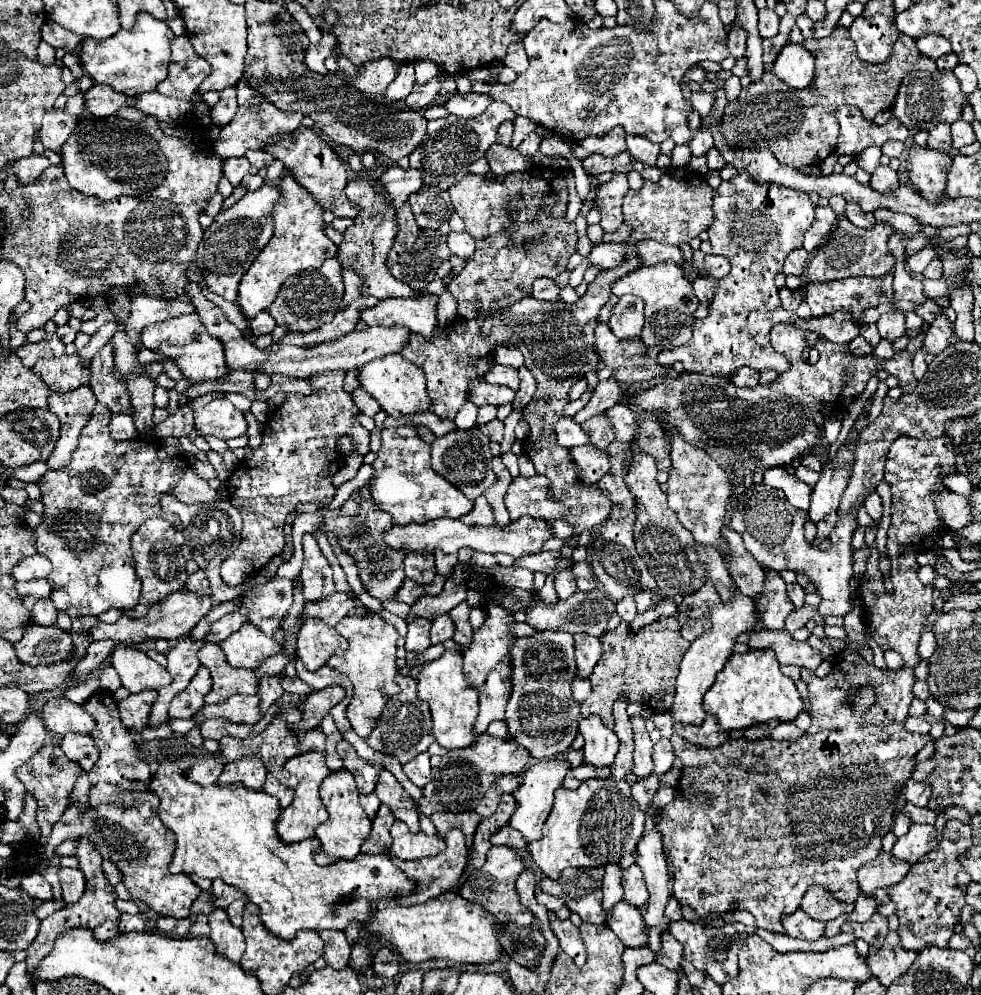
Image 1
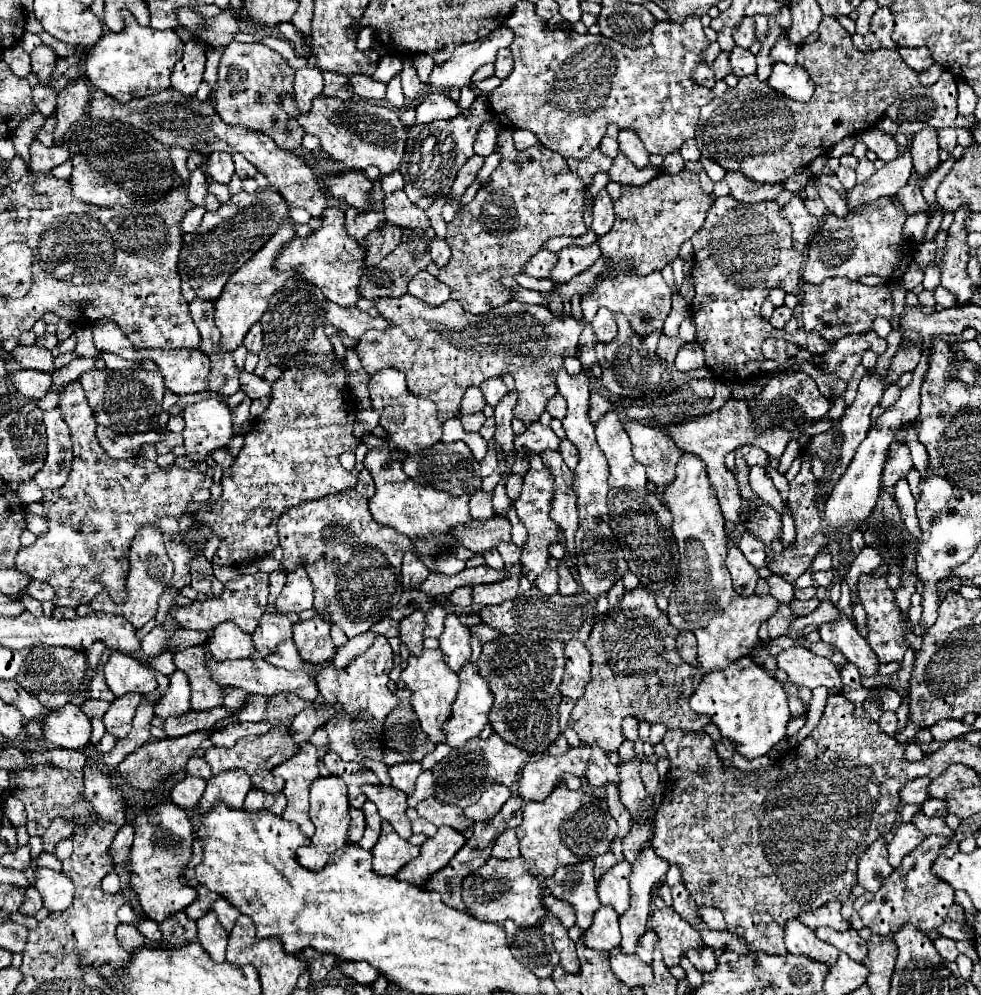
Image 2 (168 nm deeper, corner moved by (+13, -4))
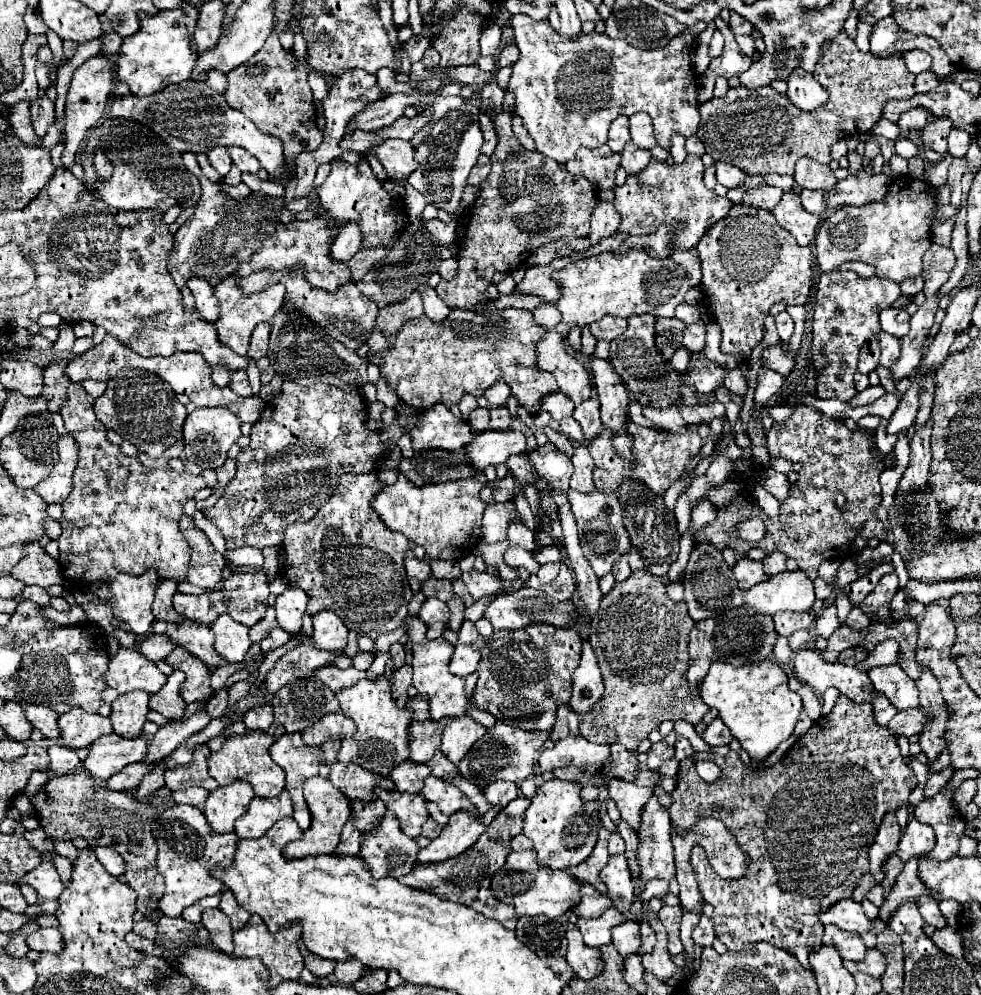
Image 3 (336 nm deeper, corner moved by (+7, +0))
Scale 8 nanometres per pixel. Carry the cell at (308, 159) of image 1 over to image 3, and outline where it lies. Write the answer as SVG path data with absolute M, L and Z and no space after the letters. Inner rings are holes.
M185 79L151 97L141 97L141 99L133 97L131 93L115 93L109 103L109 115L135 119L147 125L149 129L159 133L167 141L167 145L171 145L171 149L177 149L181 153L191 151L199 155L199 153L207 153L209 145L211 147L237 145L247 149L253 157L257 157L261 167L271 177L283 177L291 171L291 167L285 163L283 143L277 137L259 131L251 119L247 119L243 113L227 105L223 93L209 89L203 81Z

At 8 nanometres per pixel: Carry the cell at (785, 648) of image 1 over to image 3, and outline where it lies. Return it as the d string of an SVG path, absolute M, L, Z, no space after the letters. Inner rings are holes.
M803 649L803 651L797 651L797 653L795 653L793 671L795 671L795 677L797 677L799 681L803 681L805 685L809 685L815 693L817 693L817 691L823 693L827 687L835 687L835 689L839 689L845 697L849 697L849 699L855 701L855 703L865 703L865 701L873 703L875 719L877 719L879 725L887 725L887 723L897 715L895 705L891 705L891 703L887 701L887 697L883 697L883 693L875 693L875 691L873 691L873 685L871 685L871 681L869 681L869 677L867 677L865 671L857 671L855 667L843 665L843 663L839 663L839 661L829 663L829 661L825 661L823 657L819 657L817 651L811 651L811 649Z

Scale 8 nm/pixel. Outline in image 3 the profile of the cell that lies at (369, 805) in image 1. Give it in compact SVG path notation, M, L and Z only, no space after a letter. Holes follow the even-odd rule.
M351 815L347 825L343 827L343 833L341 833L341 843L339 843L339 849L335 853L343 853L343 855L357 855L359 849L363 845L363 833L355 827L355 817Z

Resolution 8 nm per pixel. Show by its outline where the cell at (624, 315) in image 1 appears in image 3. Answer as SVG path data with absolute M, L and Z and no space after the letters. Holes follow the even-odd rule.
M603 315L599 321L593 321L589 325L589 331L593 333L595 339L607 339L607 341L619 337L625 329L627 329L627 321L613 315Z

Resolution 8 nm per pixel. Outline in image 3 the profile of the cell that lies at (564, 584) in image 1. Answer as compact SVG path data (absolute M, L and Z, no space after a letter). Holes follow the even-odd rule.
M547 563L547 565L541 565L541 569L539 569L539 573L537 573L537 577L539 577L539 581L541 581L543 585L551 583L557 575L559 575L559 565L557 565L557 563Z

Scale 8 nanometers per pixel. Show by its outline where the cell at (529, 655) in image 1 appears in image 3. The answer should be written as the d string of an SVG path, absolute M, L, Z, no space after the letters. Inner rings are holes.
M529 625L517 631L493 631L485 641L485 649L479 661L479 681L475 687L475 705L489 711L499 721L519 727L523 731L545 731L549 733L555 725L557 707L567 703L571 697L571 675L579 665L581 637L575 629L559 629L553 625Z

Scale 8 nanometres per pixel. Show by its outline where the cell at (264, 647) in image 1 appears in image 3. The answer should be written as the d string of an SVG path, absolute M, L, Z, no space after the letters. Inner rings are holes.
M219 615L215 623L211 623L215 631L215 649L229 663L243 661L247 649L251 647L249 627L231 619L231 615Z

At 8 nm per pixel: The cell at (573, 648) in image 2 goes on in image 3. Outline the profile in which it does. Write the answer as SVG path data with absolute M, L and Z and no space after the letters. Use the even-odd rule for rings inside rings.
M583 641L581 661L573 673L569 705L573 707L575 713L581 713L581 711L587 711L595 701L599 701L601 695L603 695L603 679L597 665L597 657L589 641Z

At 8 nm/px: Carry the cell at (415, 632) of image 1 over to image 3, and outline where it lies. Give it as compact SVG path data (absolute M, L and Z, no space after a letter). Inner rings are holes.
M427 599L419 611L419 619L427 625L427 639L437 639L447 623L447 605L439 599Z

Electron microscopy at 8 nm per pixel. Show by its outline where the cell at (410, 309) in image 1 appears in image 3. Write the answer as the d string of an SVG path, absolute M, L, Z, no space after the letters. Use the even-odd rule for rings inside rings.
M253 273L245 279L239 279L239 285L243 287L245 295L263 291L267 285L273 283L283 283L287 287L287 295L285 295L285 303L289 303L291 307L299 309L301 313L305 313L307 317L311 317L317 325L321 325L323 329L329 331L329 335L335 341L341 341L345 347L349 347L349 341L355 339L359 343L365 343L367 337L371 335L373 327L375 327L375 317L377 317L377 305L359 293L359 289L355 287L355 283L347 283L343 285L343 289L339 289L339 293L327 293L323 289L315 289L307 283L307 279L303 277L303 273Z

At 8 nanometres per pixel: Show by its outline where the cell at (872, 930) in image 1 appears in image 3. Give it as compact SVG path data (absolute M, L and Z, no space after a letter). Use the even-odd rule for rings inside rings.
M827 925L825 927L823 943L839 947L841 957L843 959L851 959L851 961L863 961L865 953L867 953L867 947L865 947L865 943L863 943L859 933L835 929L835 925Z

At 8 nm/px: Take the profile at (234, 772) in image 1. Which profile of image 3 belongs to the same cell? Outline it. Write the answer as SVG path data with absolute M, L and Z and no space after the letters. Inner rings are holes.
M237 779L225 787L217 787L209 793L205 801L205 817L209 825L217 833L229 833L233 831L233 825L243 813L247 813L247 805L255 797L251 785L243 779Z

